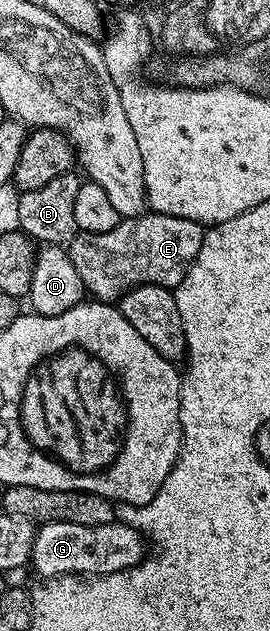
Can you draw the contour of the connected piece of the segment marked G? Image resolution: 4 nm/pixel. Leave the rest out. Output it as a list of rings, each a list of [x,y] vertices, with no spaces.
[[[121,520],[99,526],[67,522],[41,523],[34,536],[30,562],[46,580],[63,574],[111,574],[127,570],[130,566],[137,566],[148,550],[147,543],[145,546],[141,536],[133,530],[135,527],[130,526],[125,526]]]

